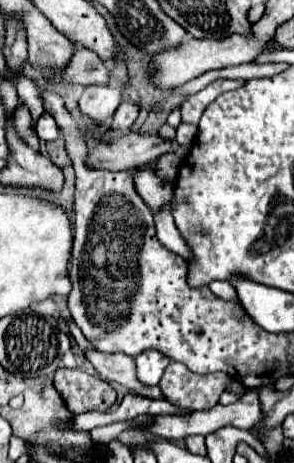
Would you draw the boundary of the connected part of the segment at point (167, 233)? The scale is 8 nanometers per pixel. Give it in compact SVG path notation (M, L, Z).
M167 211L167 215L155 215L155 229L157 229L157 239L167 245L167 249L171 249L173 253L189 259L189 247L187 243L183 241L183 237L179 235L175 223L173 223L173 217L171 213Z

